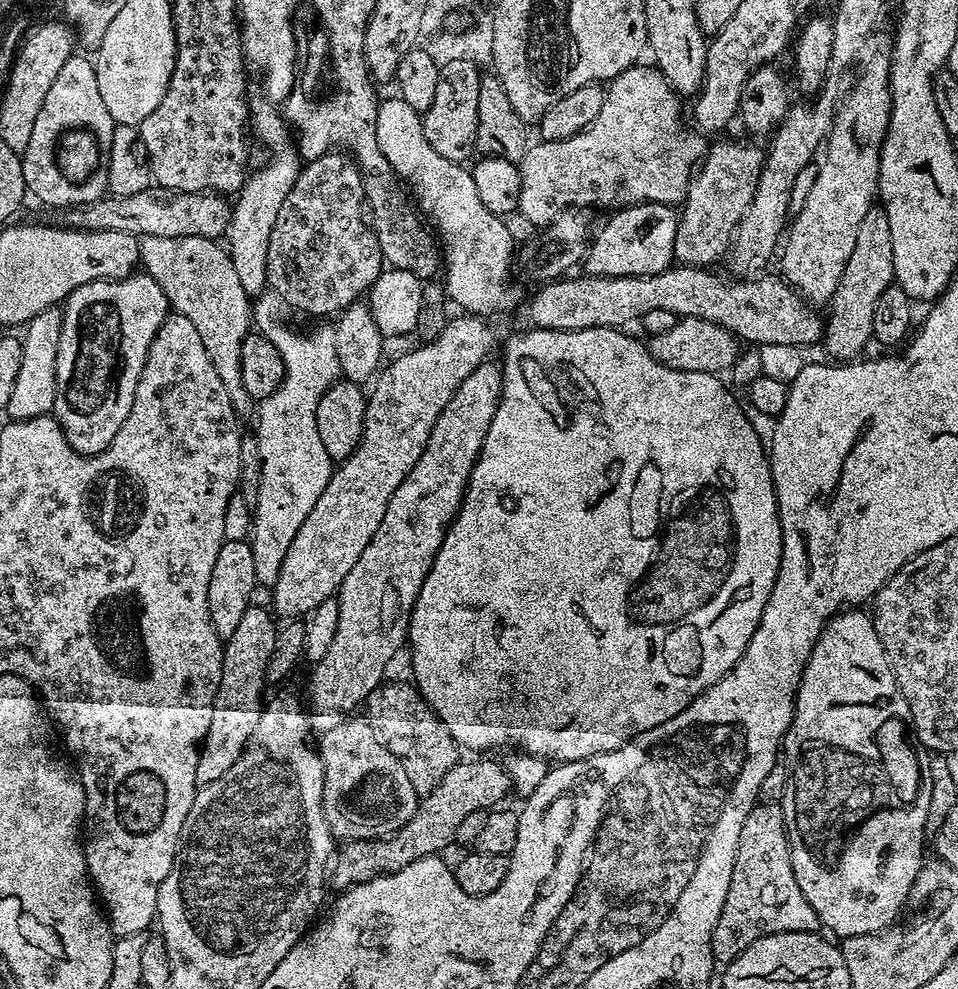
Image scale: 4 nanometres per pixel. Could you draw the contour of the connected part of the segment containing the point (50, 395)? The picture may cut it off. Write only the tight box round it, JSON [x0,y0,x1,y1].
[6,306,62,421]

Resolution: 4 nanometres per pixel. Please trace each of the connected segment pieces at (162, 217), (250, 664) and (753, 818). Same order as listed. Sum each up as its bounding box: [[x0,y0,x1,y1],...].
[[83,186,232,241],[196,606,278,785],[712,803,821,961]]

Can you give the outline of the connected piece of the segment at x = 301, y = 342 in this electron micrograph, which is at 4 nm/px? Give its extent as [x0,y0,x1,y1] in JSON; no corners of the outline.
[250,294,341,586]

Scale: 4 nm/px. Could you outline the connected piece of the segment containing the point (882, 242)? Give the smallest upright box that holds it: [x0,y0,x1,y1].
[822,206,894,362]

